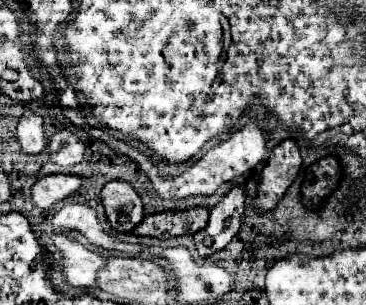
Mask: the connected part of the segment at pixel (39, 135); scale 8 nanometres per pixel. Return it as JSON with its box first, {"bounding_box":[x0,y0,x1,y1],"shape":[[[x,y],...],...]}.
{"bounding_box":[17,112,47,154],"shape":[[[27,112],[19,118],[17,126],[17,140],[21,144],[21,150],[27,154],[39,154],[47,146],[45,138],[45,122],[43,116]]]}

